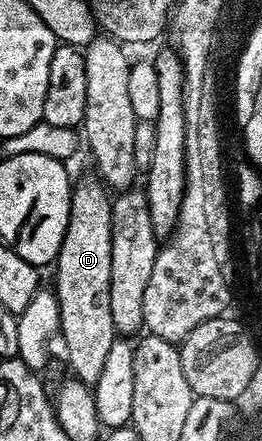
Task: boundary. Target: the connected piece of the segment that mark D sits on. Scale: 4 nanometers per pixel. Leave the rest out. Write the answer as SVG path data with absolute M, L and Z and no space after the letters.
M100 178L85 179L73 187L67 233L55 260L59 301L60 342L65 342L72 374L79 381L94 384L103 373L115 332L111 321L111 202L110 192Z

